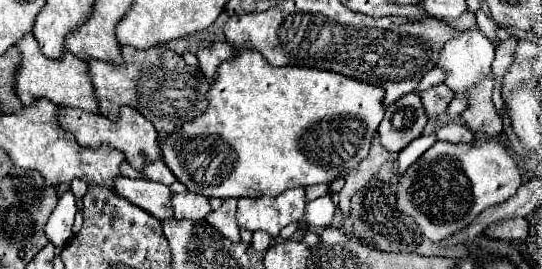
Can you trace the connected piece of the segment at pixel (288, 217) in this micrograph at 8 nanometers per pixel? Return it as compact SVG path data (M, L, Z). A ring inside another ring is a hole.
M305 188L285 190L277 198L241 198L237 208L237 224L239 228L247 228L251 232L265 230L275 238L293 222L299 222L303 228L309 226L305 222L305 206Z

